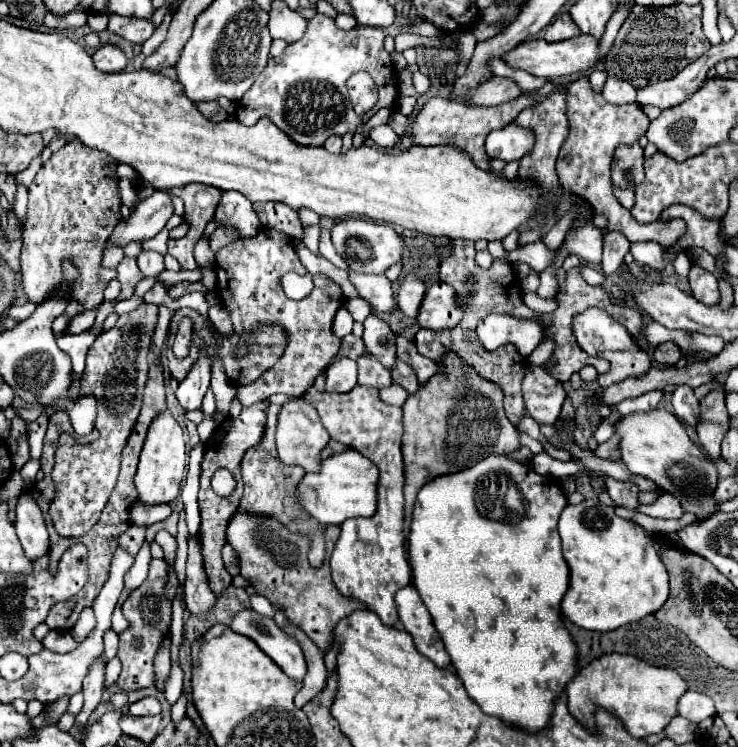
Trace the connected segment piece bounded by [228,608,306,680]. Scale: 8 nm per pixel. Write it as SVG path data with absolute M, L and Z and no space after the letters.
M252 608L240 610L230 618L228 628L248 636L258 644L258 648L268 654L290 678L302 680L306 674L306 662L298 642L276 626L270 616L262 616Z

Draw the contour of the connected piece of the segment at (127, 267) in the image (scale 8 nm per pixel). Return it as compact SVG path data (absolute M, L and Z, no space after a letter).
M126 256L126 258L120 262L120 266L116 268L116 272L118 272L118 280L120 280L120 284L122 284L122 292L120 292L118 298L120 298L120 300L130 298L132 292L134 292L136 282L140 282L140 280L144 278L142 272L138 270L138 266L136 266L136 260Z

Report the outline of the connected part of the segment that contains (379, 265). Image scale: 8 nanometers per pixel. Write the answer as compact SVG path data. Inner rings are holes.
M342 220L332 228L332 242L336 252L348 262L350 272L360 274L384 274L390 266L402 260L406 250L406 238L396 234L390 224L378 224L368 220Z

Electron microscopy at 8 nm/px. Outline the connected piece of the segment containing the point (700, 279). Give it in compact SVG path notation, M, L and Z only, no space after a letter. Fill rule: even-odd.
M692 266L690 270L690 288L692 288L692 296L698 298L702 304L706 306L714 306L720 302L720 292L718 292L718 280L712 272L700 268L700 266Z

